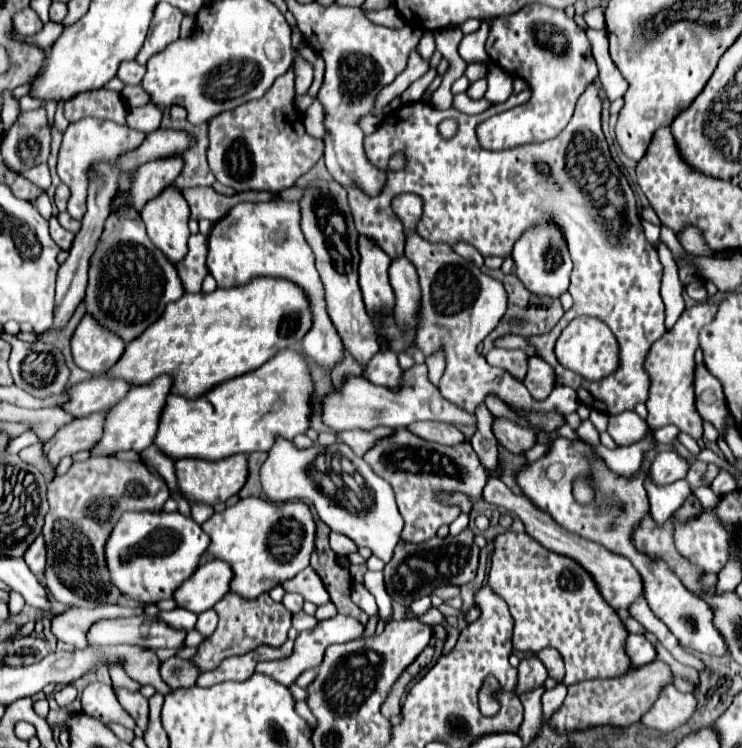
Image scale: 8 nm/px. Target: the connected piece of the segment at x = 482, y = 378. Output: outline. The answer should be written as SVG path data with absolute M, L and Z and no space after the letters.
M399 194L399 198L393 198L391 208L395 210L395 214L399 214L403 230L407 230L405 256L417 268L421 284L416 344L425 357L439 348L447 354L447 368L439 382L443 398L455 402L455 406L463 406L463 410L467 410L469 414L473 414L477 406L483 404L491 394L495 394L509 406L523 406L523 410L555 410L563 416L575 412L579 406L575 390L567 386L557 386L543 402L539 402L531 398L531 394L527 394L527 388L509 372L493 368L485 362L485 358L477 352L477 346L499 324L501 316L507 310L507 294L503 284L483 274L475 264L467 262L465 258L459 258L459 254L455 254L451 246L431 244L415 234L415 226L423 212L423 200L419 200L417 194Z

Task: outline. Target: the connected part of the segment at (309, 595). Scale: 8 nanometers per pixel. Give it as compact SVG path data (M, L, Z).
M307 566L307 568L305 568L303 572L299 572L295 578L287 580L287 582L285 582L285 590L287 590L287 592L297 592L297 594L301 594L307 602L313 602L313 604L317 604L317 606L329 602L329 594L327 594L327 590L325 590L325 586L323 586L323 580L319 578L319 574L317 574L311 566Z

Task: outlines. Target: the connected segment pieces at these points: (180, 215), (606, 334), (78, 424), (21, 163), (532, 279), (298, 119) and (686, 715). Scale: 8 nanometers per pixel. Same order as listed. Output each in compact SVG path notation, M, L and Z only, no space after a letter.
M167 186L157 198L149 200L141 210L149 240L167 256L169 262L179 264L187 256L189 240L189 206L175 186Z
M579 316L561 332L555 346L555 356L561 366L581 374L587 380L599 380L619 368L619 342L611 328L599 318Z
M97 412L61 426L57 434L43 444L43 456L47 462L55 468L63 456L71 456L79 450L91 450L103 434L103 414L105 412Z
M45 108L19 114L13 128L1 140L1 154L5 164L21 172L47 162L51 144L51 132L45 118Z
M545 224L545 226L535 226L523 234L513 248L511 254L515 262L515 276L525 284L525 288L537 296L549 296L549 298L559 298L563 292L569 288L569 274L571 274L571 258L567 244L563 236L559 234L557 226Z
M289 70L279 76L271 90L261 100L245 102L235 110L223 112L209 122L209 150L207 160L215 178L235 188L245 190L273 190L291 188L321 156L323 142L311 138L303 128L303 116L293 106L295 78Z
M667 686L641 722L647 728L659 732L671 732L683 726L683 722L687 722L693 716L695 706L697 706L695 694L691 692L683 694L675 686Z

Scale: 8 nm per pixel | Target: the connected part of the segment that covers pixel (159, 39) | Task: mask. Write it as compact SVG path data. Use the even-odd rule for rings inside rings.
M159 2L153 10L151 30L149 30L149 34L147 34L147 38L145 38L145 42L143 42L135 60L139 64L145 64L147 58L161 52L173 40L177 40L183 16L185 16L185 12L181 12L179 8L175 8L167 2Z

